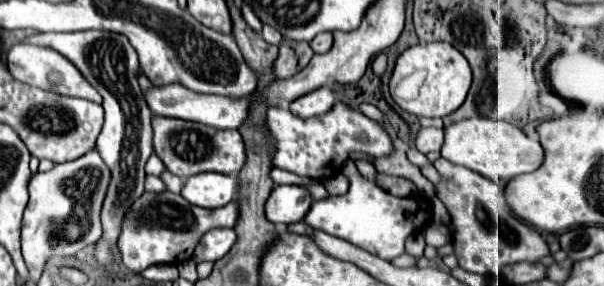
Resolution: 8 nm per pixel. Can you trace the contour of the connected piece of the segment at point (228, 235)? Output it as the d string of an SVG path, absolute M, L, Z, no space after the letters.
M213 228L201 238L199 246L195 248L193 260L195 262L203 262L203 260L217 262L219 258L223 258L229 252L235 240L237 240L237 234L233 228Z

